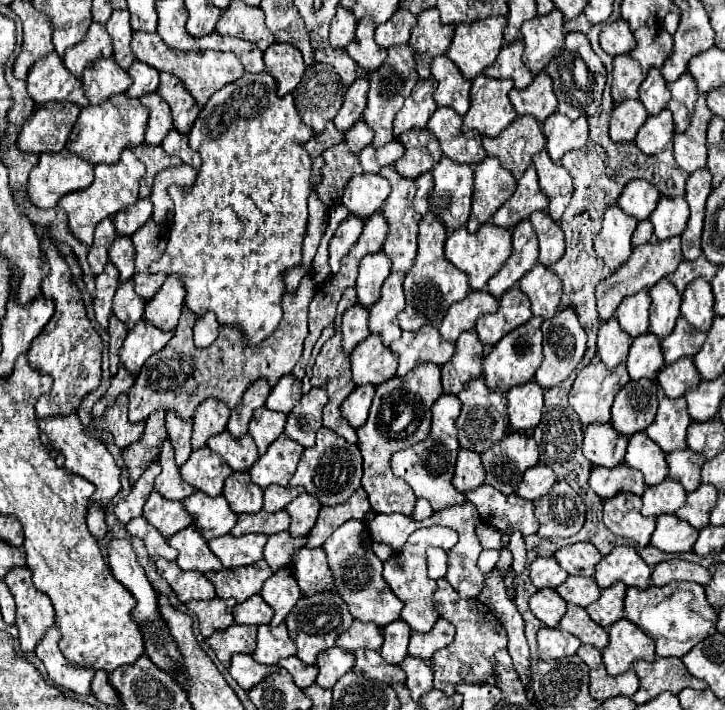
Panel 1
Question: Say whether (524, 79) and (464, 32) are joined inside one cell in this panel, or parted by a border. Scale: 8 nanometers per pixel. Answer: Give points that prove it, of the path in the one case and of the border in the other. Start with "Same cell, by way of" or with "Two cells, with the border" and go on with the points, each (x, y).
Two cells, with the border (483, 74), (484, 69), (486, 69), (486, 67), (489, 67), (490, 65), (492, 65), (492, 63), (494, 63), (494, 61), (496, 61), (504, 43)

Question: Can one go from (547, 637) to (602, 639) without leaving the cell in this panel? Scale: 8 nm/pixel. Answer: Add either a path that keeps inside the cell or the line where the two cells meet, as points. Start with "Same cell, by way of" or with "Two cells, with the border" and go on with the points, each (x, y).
Two cells, with the border (559, 628), (561, 630), (567, 631), (568, 633), (571, 633), (572, 635), (574, 635), (574, 637), (577, 637), (583, 644)

